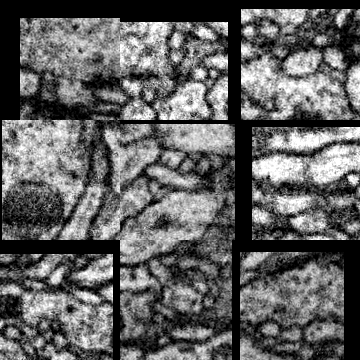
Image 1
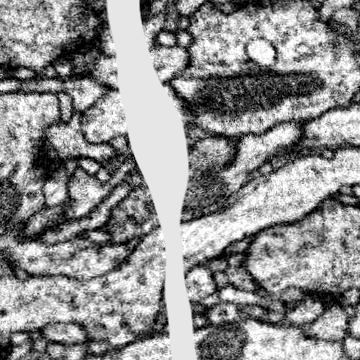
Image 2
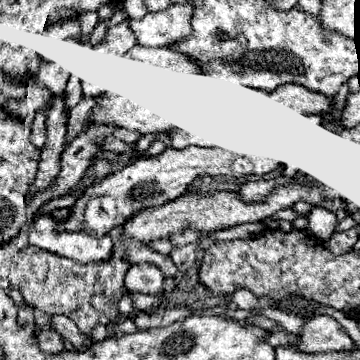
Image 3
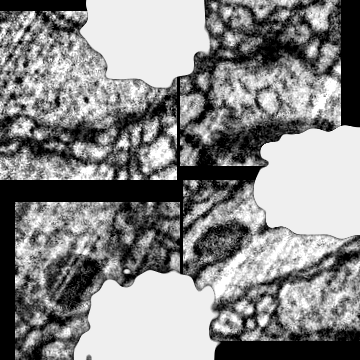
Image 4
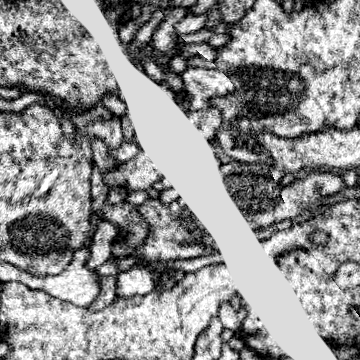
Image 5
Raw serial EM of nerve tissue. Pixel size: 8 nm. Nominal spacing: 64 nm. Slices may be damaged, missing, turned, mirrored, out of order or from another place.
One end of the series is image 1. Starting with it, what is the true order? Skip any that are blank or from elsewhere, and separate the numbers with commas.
1, 3, 4, 2, 5

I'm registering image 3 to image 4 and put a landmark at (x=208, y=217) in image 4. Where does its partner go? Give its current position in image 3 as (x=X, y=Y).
(x=136, y=170)

